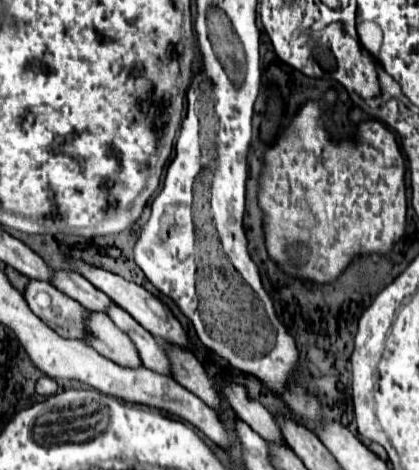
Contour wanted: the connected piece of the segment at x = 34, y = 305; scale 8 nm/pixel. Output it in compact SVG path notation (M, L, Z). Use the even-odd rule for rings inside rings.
M30 281L30 285L26 287L26 301L34 315L38 315L60 337L86 339L86 309L78 305L78 301L54 289L54 285L44 281ZM44 291L50 297L50 309L44 309L38 303L38 295L42 295Z

